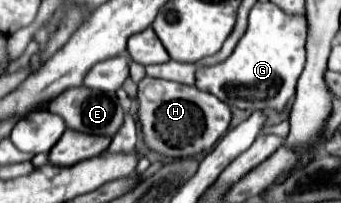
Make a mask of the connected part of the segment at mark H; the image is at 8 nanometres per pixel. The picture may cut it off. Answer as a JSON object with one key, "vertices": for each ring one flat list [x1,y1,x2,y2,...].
{"vertices":[[144,77,138,83,138,103,138,119,142,125,144,143,162,159,182,159,210,151,228,131,232,121,230,107,212,93,200,91,194,85,164,79]]}

